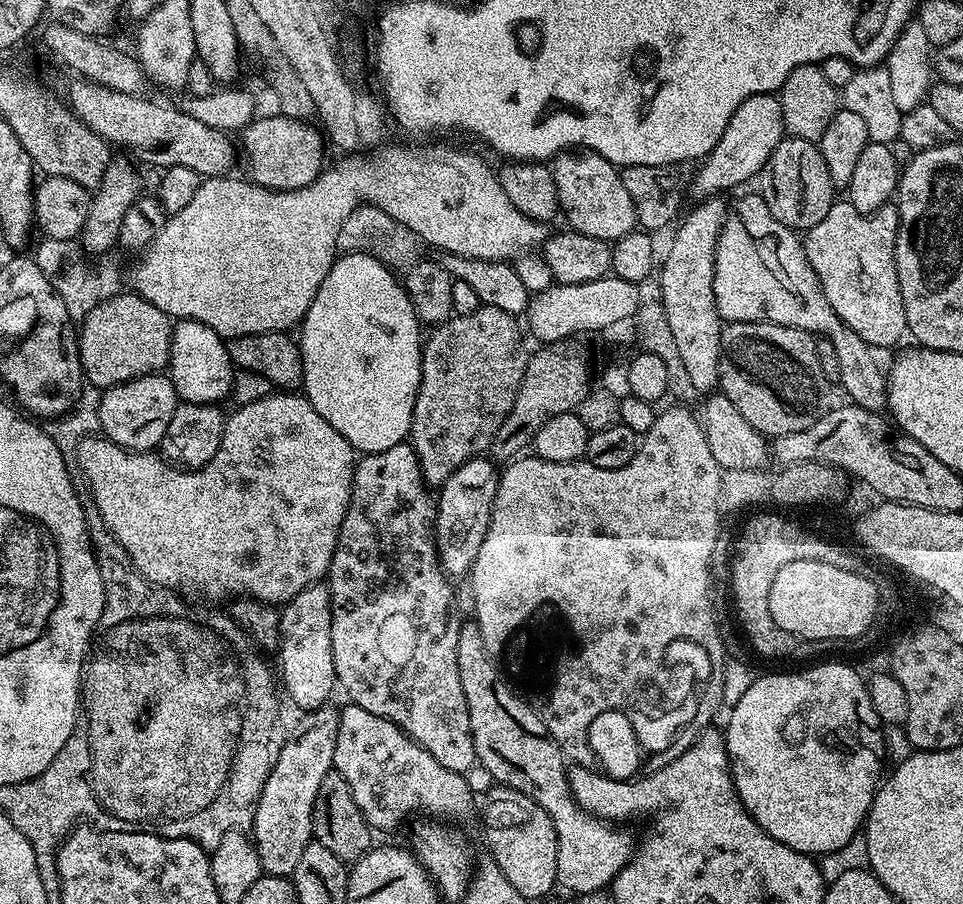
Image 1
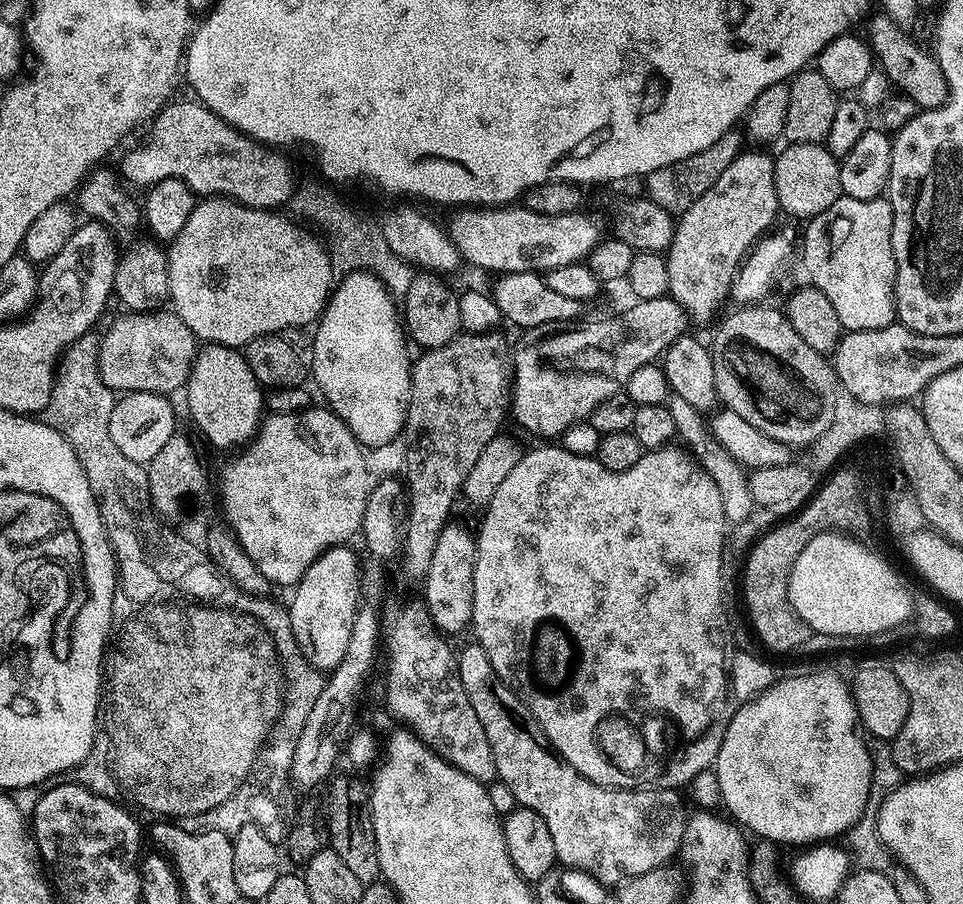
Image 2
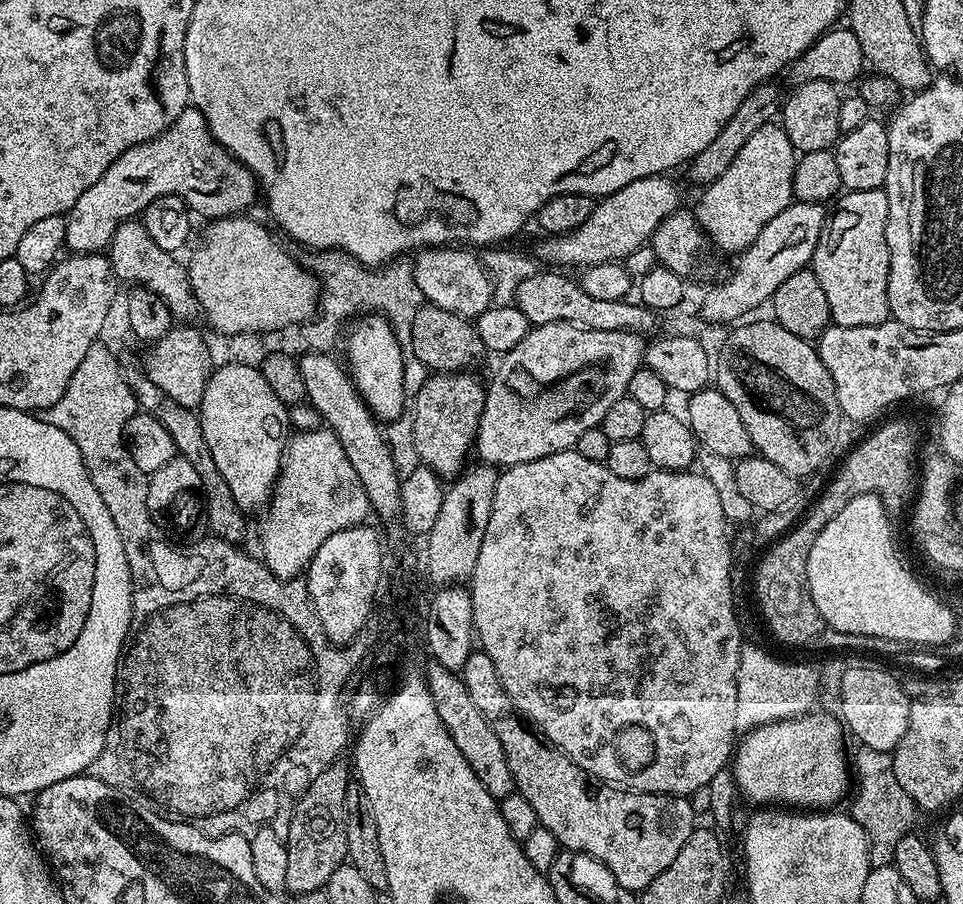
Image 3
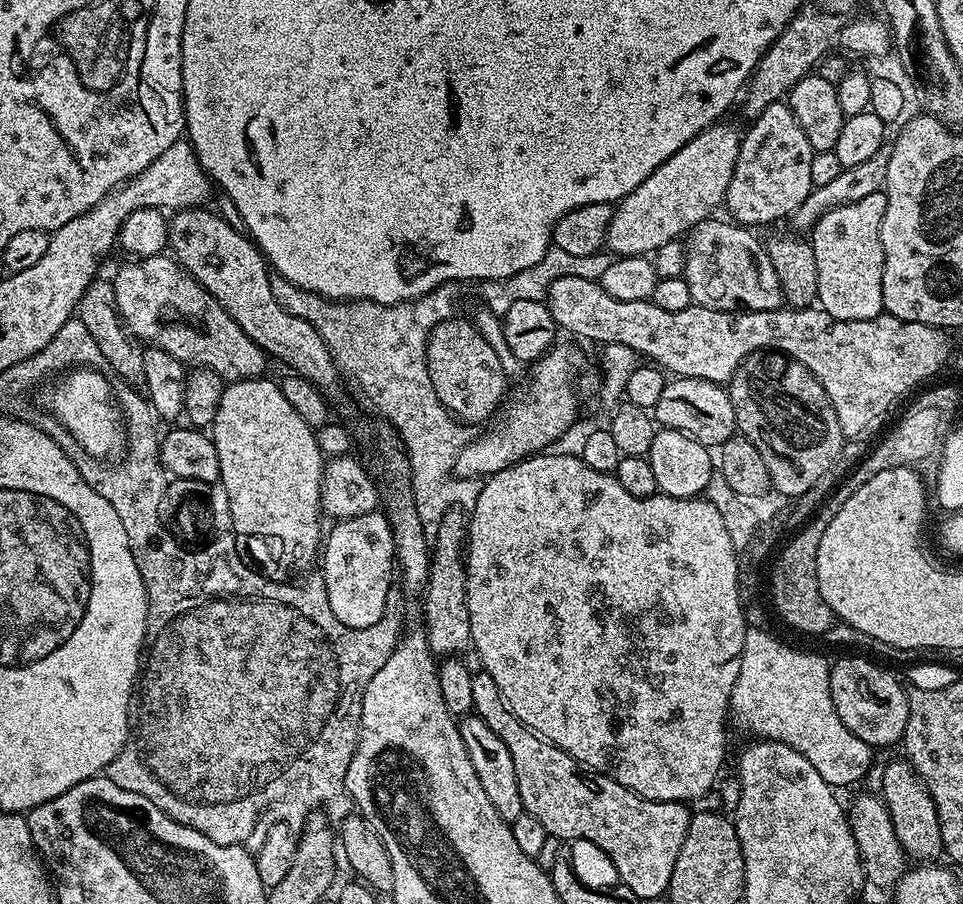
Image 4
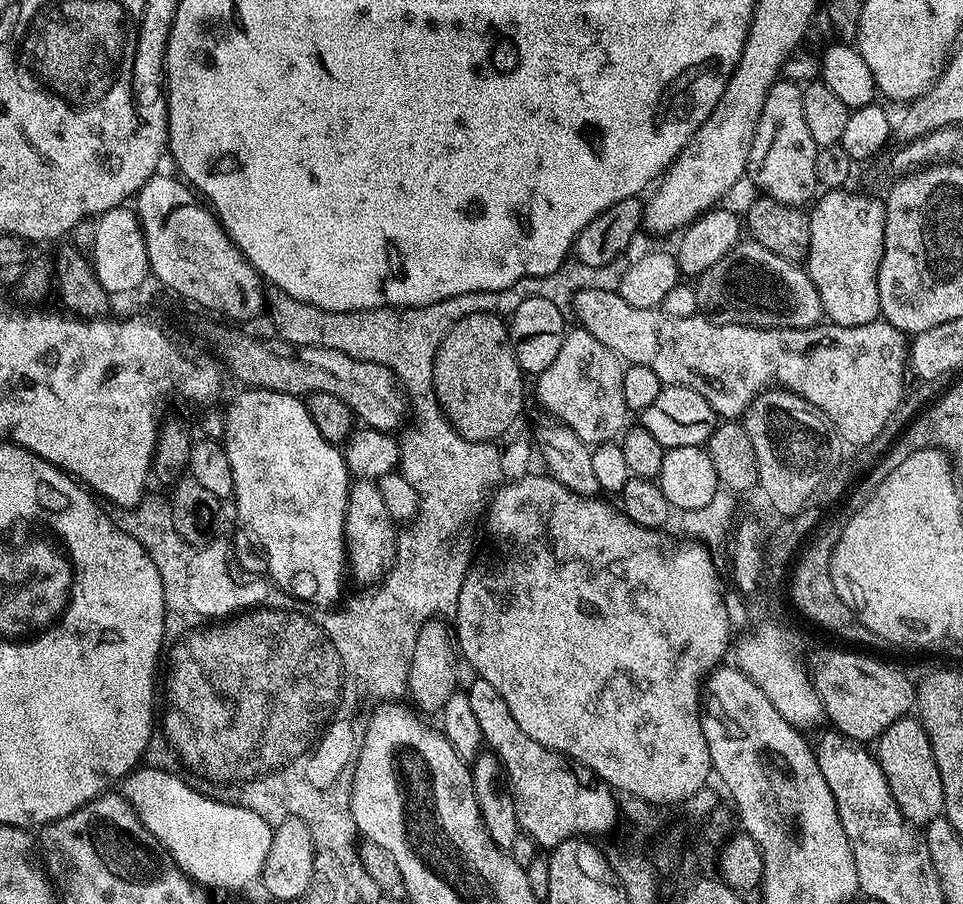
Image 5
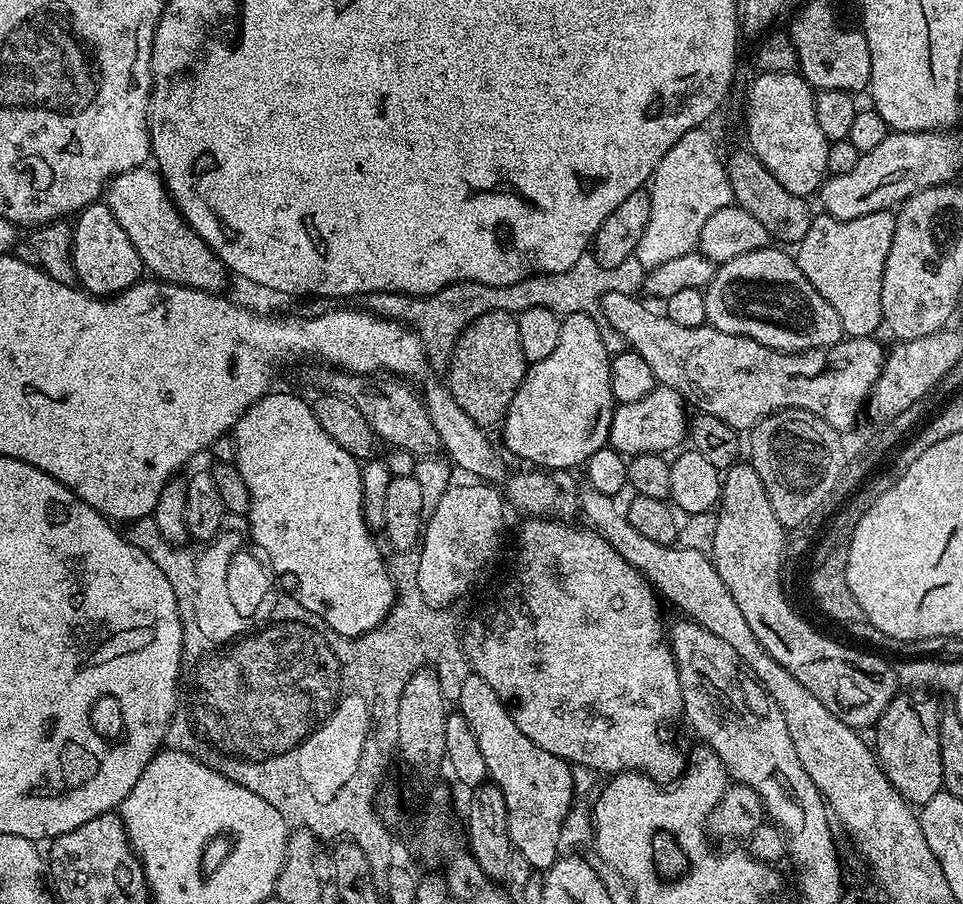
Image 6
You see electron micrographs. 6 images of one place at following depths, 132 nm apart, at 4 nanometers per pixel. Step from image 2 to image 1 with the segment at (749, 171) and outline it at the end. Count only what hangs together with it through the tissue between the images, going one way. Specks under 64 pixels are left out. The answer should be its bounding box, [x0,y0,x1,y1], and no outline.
[658,198,726,394]

